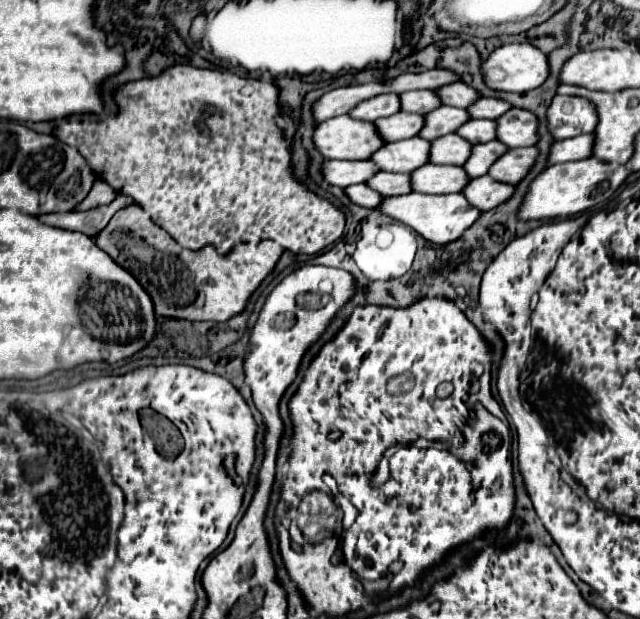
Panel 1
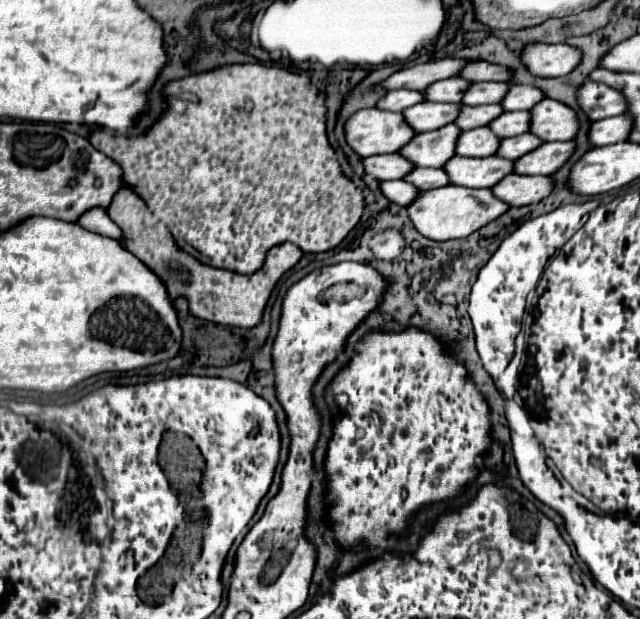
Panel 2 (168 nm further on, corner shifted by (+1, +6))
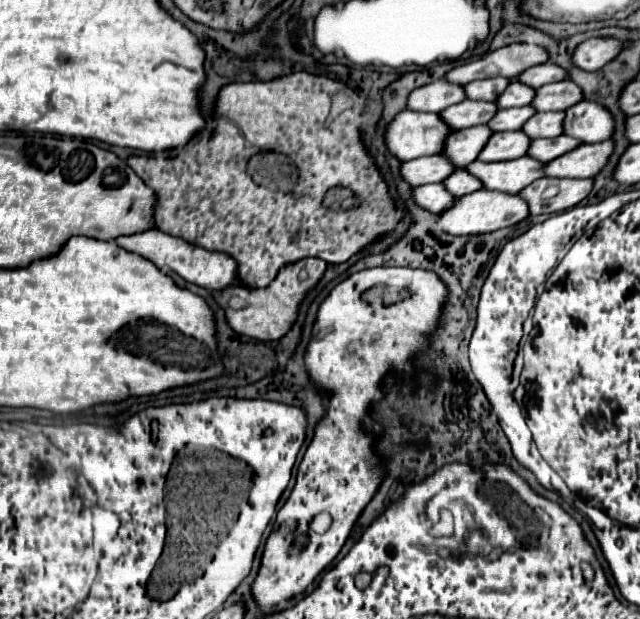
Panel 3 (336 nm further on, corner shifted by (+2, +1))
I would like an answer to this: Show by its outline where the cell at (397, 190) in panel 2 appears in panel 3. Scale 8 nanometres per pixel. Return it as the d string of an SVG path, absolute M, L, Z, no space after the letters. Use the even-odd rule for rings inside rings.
M443 184L417 186L413 190L413 198L421 208L425 208L433 214L441 214L441 210L449 210L449 206L453 206L453 202L457 202L457 196L451 196Z

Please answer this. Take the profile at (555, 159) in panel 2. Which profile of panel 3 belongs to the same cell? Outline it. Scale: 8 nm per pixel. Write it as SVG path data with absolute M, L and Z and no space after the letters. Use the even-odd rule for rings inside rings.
M613 140L599 144L581 144L579 148L547 162L545 176L557 178L595 178L609 162L615 150Z

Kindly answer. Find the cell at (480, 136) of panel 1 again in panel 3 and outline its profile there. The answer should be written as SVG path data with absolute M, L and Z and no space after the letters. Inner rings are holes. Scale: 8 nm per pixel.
M539 112L529 118L523 126L523 132L535 138L557 138L563 134L563 112Z

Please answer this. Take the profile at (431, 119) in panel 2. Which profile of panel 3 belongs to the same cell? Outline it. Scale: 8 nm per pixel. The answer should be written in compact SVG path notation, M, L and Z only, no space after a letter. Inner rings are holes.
M465 100L461 104L449 106L447 110L441 112L441 116L453 130L461 130L461 128L477 126L477 124L487 124L493 118L493 114L497 114L497 112L499 112L499 108L495 102Z

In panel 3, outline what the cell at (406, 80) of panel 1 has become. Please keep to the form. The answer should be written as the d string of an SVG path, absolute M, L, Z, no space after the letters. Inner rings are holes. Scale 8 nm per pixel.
M547 62L547 64L541 64L541 66L529 68L527 74L519 76L519 82L535 86L535 88L541 88L543 84L565 80L565 78L567 78L567 70L565 68L561 68L561 66L553 64L553 62Z

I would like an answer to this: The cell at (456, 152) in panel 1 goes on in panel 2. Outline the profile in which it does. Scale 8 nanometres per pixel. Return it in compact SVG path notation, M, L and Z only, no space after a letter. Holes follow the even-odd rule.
M486 127L462 131L462 137L458 137L458 149L456 155L460 157L490 157L496 153L500 139Z

